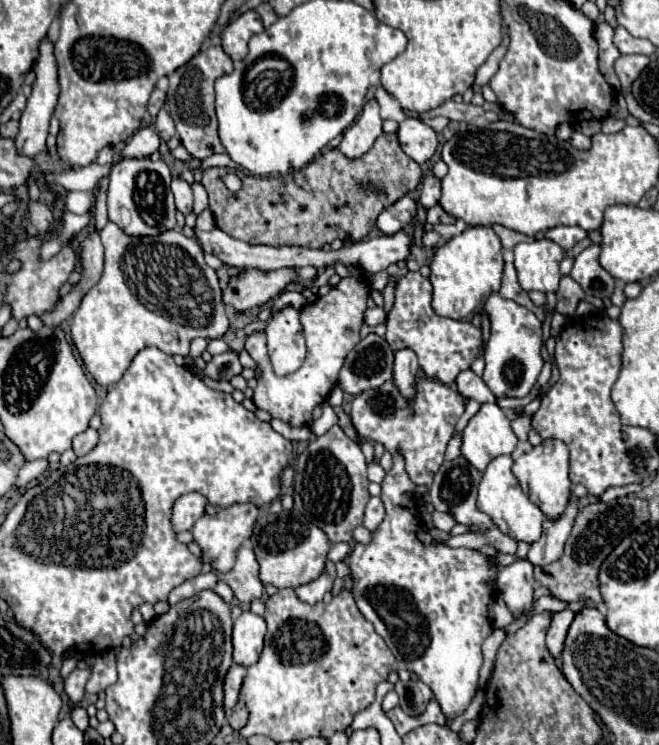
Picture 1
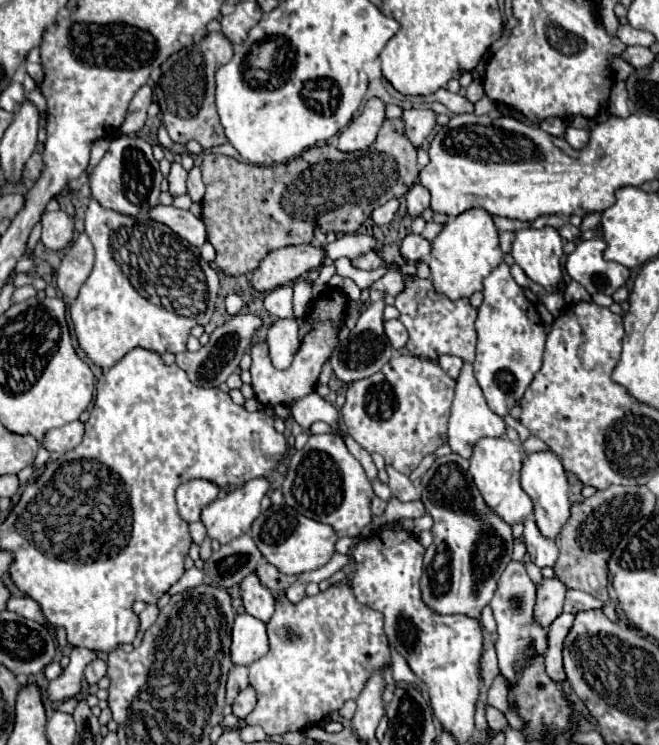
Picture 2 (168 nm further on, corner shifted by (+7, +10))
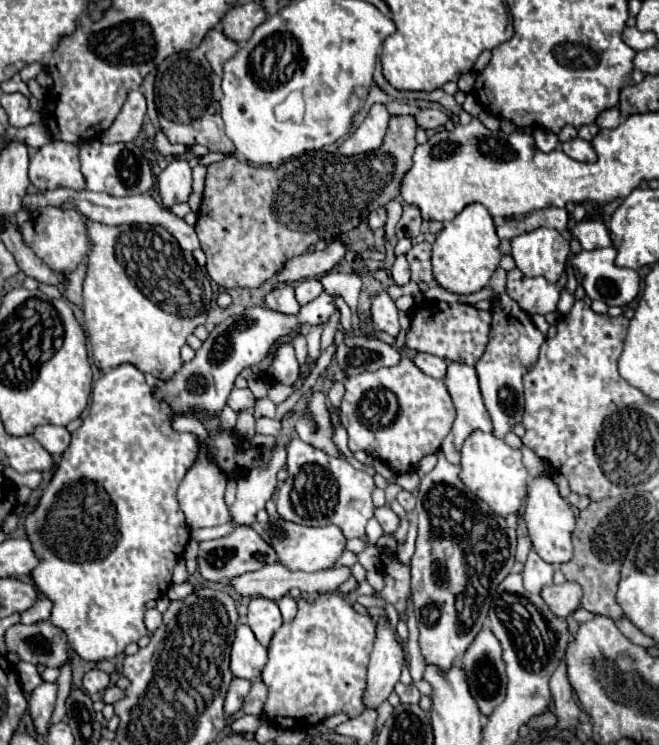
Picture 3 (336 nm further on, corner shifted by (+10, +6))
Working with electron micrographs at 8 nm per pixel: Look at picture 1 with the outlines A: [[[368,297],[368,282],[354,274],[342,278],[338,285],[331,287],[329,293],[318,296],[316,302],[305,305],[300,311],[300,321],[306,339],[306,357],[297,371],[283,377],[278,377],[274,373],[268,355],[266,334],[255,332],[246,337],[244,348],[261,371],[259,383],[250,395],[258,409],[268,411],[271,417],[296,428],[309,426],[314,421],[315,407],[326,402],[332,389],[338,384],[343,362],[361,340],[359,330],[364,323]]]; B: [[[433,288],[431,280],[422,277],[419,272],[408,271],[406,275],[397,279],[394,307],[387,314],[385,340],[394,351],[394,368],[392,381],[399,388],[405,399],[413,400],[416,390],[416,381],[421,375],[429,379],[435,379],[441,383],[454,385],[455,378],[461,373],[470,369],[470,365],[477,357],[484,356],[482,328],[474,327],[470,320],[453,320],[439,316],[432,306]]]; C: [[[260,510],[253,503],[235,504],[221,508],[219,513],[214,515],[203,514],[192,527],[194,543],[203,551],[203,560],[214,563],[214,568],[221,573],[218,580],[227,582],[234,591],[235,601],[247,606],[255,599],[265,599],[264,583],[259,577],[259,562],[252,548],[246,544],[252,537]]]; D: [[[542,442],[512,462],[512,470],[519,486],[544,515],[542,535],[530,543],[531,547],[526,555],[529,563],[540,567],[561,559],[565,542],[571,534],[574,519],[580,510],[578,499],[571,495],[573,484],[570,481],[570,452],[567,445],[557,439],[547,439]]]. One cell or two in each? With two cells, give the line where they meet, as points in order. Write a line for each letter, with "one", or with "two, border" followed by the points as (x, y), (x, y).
A: one
B: two, border (394, 352), (398, 348), (409, 348), (416, 355), (418, 367), (422, 374)
C: two, border (245, 544), (235, 553), (235, 561), (231, 568), (221, 574)
D: two, border (572, 497), (555, 520), (544, 518)

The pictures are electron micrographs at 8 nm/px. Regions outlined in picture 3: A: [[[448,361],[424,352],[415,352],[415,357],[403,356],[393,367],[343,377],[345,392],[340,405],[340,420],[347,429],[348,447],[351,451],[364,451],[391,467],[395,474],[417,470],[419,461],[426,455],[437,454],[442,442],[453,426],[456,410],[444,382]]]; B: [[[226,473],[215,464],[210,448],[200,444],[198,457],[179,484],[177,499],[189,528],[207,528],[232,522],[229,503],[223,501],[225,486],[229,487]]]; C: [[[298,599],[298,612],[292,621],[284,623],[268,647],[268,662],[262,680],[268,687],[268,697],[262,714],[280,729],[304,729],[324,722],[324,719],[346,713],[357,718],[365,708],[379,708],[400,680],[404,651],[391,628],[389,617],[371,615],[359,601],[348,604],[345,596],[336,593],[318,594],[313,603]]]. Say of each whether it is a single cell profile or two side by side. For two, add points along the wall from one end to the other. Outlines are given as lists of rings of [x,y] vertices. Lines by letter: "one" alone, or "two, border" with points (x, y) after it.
A: two, border (411, 359), (426, 374), (443, 380)
B: one
C: two, border (349, 606), (366, 614), (375, 626), (363, 693), (366, 707)

